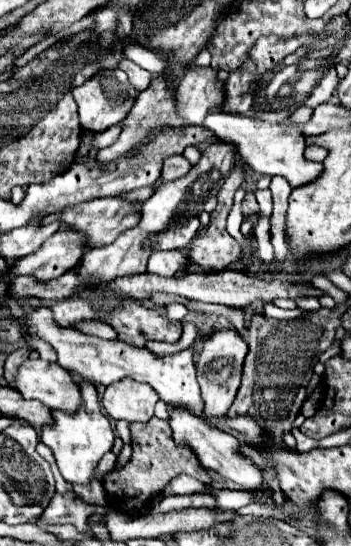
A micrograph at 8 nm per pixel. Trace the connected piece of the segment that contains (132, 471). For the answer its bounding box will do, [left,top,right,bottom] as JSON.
[104,417,214,515]

